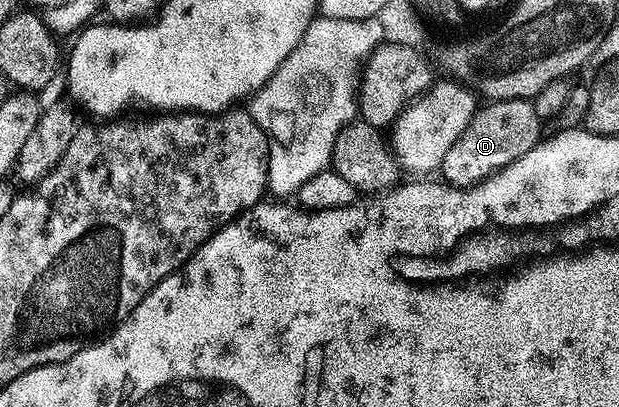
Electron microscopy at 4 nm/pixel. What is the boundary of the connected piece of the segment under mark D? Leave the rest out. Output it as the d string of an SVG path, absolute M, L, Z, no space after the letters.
M498 99L483 104L472 115L462 137L450 145L442 161L439 174L443 182L454 187L475 187L483 179L488 179L495 171L518 161L542 138L542 121L530 99Z

